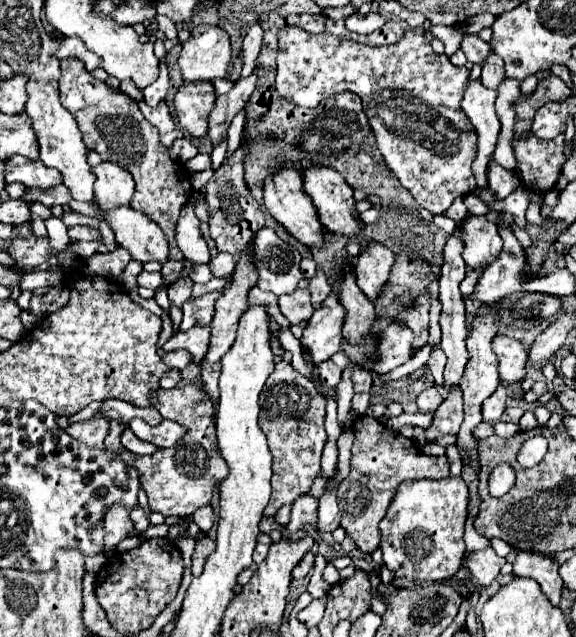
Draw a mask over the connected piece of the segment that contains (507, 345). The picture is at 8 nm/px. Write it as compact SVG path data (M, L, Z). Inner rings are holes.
M498 333L496 339L492 339L492 349L498 357L500 379L506 383L522 381L526 373L526 347L518 339Z

